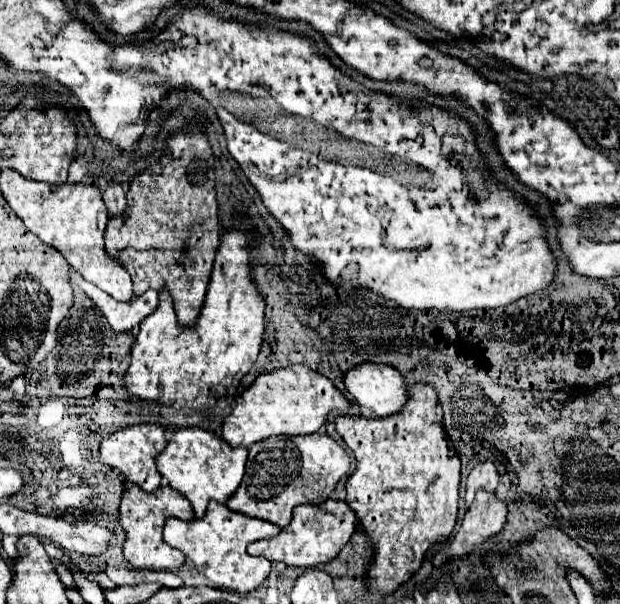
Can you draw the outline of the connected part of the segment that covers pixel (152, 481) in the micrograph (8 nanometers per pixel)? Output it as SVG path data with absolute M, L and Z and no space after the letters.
M134 425L134 427L124 427L122 431L106 437L100 445L100 461L108 467L114 467L120 471L120 475L132 483L138 485L140 489L154 493L160 483L162 477L156 471L156 455L160 455L166 447L166 437L164 437L164 429L160 425Z

